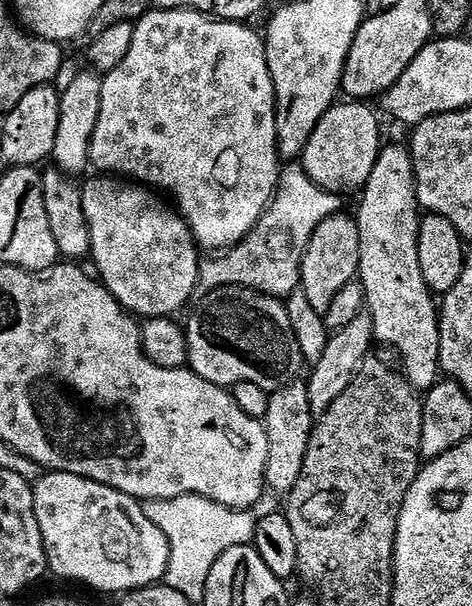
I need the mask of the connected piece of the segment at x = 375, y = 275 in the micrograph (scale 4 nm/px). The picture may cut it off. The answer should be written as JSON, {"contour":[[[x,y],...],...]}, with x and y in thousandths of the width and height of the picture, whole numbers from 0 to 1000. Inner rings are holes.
{"contour":[[[862,241],[822,243],[797,262],[780,302],[767,310],[771,330],[750,360],[763,386],[763,444],[758,465],[771,474],[778,518],[788,523],[788,551],[799,568],[816,566],[847,584],[852,617],[881,647],[903,649],[934,624],[932,609],[932,521],[928,500],[894,457],[886,431],[886,384],[894,360],[881,332],[881,289],[873,282],[873,252]]]}

